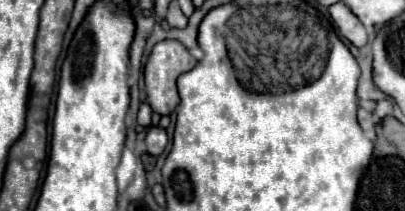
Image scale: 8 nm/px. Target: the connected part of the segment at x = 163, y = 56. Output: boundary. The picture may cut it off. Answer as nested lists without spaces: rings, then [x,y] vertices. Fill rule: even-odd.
[[[161,41],[153,47],[153,51],[147,59],[147,65],[145,65],[145,89],[147,89],[149,105],[153,107],[155,113],[171,115],[175,111],[175,107],[179,105],[179,95],[177,95],[175,81],[181,73],[191,71],[195,65],[197,65],[197,59],[191,57],[191,53],[179,41]]]

